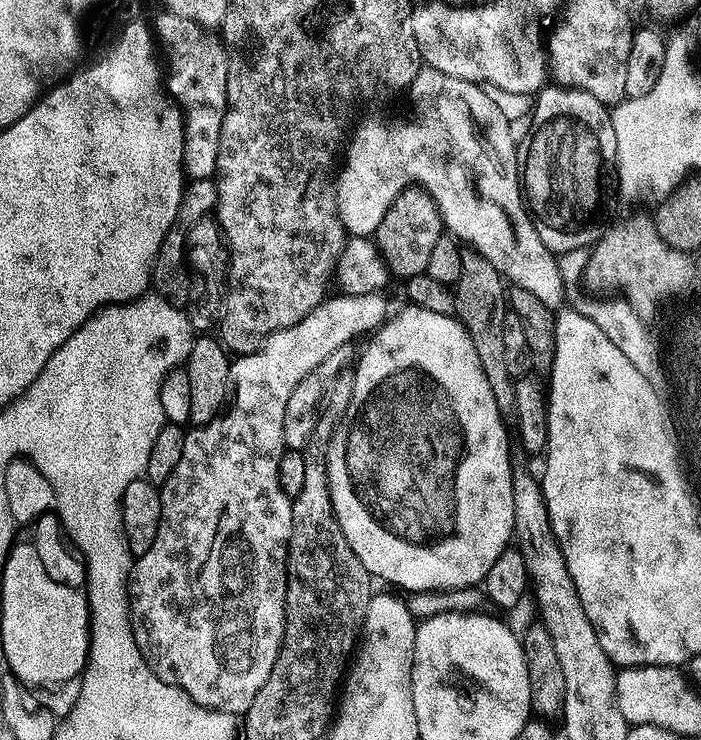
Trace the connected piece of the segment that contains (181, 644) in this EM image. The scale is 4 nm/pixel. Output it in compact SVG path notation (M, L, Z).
M367 292L366 294L358 294L357 296L345 296L343 294L329 295L318 307L310 310L310 314L306 314L302 318L302 322L298 322L294 326L290 326L286 330L278 330L270 333L269 336L261 343L259 348L252 352L245 352L237 355L231 361L228 370L228 379L234 385L234 391L230 396L230 403L226 410L221 411L219 416L215 416L208 424L201 424L193 427L191 430L185 431L184 445L182 446L182 458L178 458L178 466L174 466L174 470L170 474L170 478L166 478L166 482L160 488L160 501L162 502L162 514L160 515L160 525L158 526L158 534L154 538L154 542L150 546L150 550L146 550L146 554L135 557L132 565L132 571L128 574L128 586L126 595L128 597L128 616L132 620L132 633L134 634L134 642L138 646L138 650L142 654L142 658L152 667L153 674L159 680L167 684L176 684L186 694L190 694L190 698L196 704L201 704L203 708L213 708L219 712L228 712L232 716L239 717L241 714L250 710L250 702L254 702L254 694L258 694L258 690L262 690L262 682L266 682L266 678L270 678L270 670L274 670L274 662L278 658L278 650L280 643L284 637L284 591L288 585L288 539L290 538L290 526L292 525L292 501L289 496L283 493L282 487L278 482L278 464L281 454L285 451L284 446L284 414L286 410L286 401L290 398L290 390L294 390L294 386L298 386L298 382L302 382L302 378L306 378L306 374L310 370L314 370L314 366L318 366L326 358L330 358L330 354L334 354L334 350L338 350L343 344L355 341L355 336L367 337L369 334L376 331L390 315L388 304L383 300L383 295L380 292Z

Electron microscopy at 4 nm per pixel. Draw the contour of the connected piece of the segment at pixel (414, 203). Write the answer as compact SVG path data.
M413 186L401 190L390 210L382 214L382 222L378 222L374 233L374 243L389 273L393 277L409 278L426 273L430 253L444 231L444 222L440 219L436 203L423 188Z

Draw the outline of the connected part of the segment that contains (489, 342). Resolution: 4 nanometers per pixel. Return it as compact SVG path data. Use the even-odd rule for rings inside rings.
M464 250L461 254L461 277L454 285L456 313L464 329L468 332L470 342L474 342L474 350L478 350L478 362L482 362L482 370L486 374L486 382L490 382L490 390L494 390L494 398L503 413L511 413L514 409L514 376L507 368L506 343L504 334L504 312L506 314L506 281L498 270L482 254Z

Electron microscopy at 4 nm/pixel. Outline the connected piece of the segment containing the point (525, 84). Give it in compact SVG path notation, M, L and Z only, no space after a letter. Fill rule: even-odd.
M424 4L421 8L413 7L410 12L410 35L414 41L415 51L419 59L429 68L442 70L442 74L450 74L450 78L462 78L471 80L478 85L489 86L493 84L496 88L501 88L504 92L509 92L512 96L528 96L540 91L546 84L546 48L543 43L536 48L536 60L516 60L512 54L512 48L508 46L508 36L506 30L496 30L500 24L492 26L492 30L482 26L482 16L472 14L472 6L462 6L455 8L452 4Z

